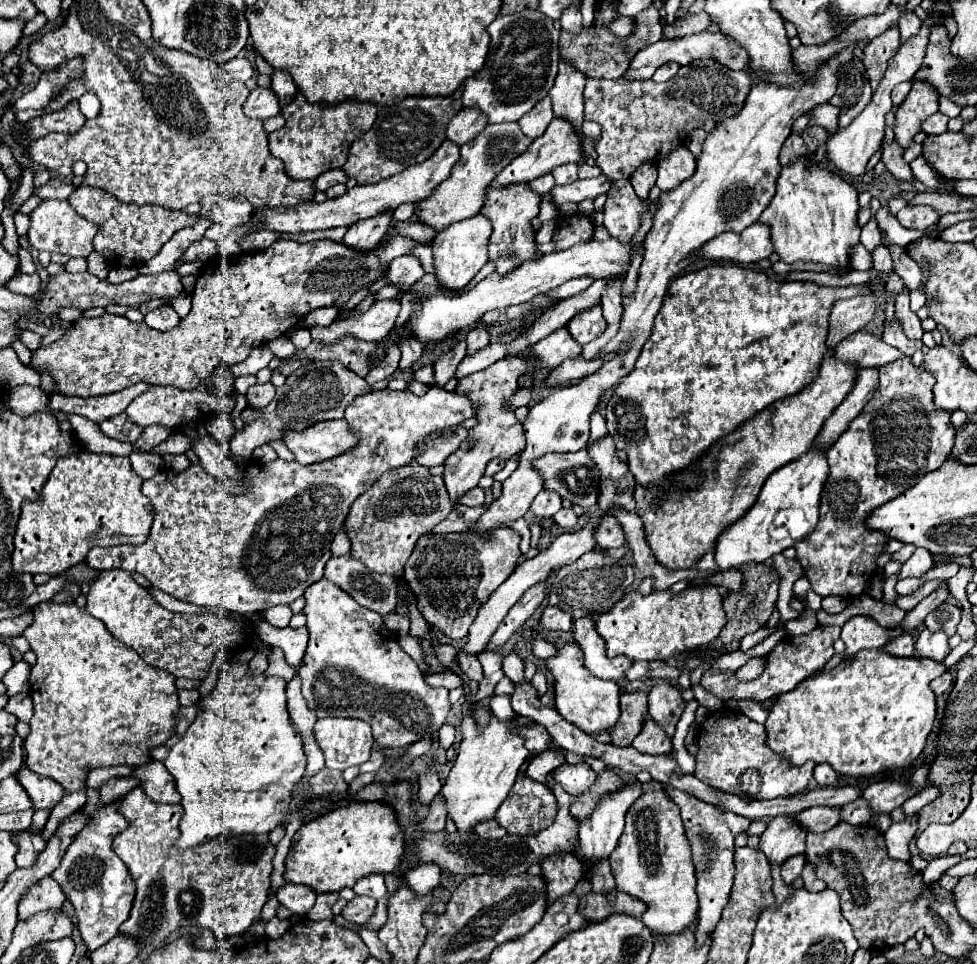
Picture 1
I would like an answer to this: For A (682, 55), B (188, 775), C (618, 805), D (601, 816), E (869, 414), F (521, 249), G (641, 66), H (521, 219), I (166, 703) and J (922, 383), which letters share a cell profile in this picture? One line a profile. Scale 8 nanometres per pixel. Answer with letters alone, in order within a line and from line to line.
A G
B
C D
E J
F H
I

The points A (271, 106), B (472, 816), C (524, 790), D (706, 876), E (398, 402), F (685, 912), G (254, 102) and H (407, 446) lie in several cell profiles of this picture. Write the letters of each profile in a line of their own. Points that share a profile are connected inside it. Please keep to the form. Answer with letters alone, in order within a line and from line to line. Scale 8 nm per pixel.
A G
B
C
D
E H
F

